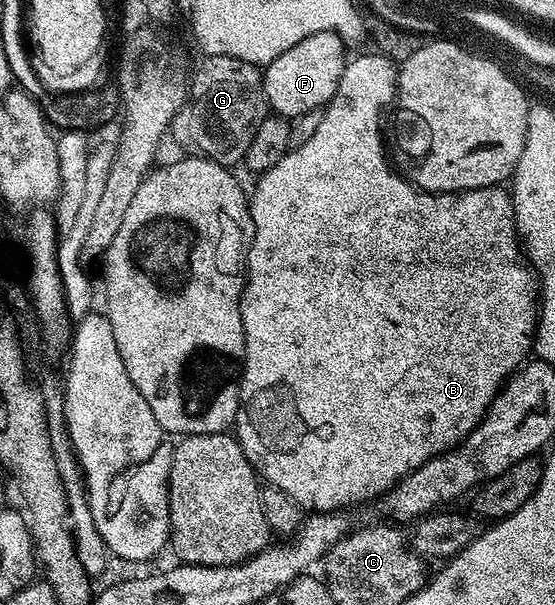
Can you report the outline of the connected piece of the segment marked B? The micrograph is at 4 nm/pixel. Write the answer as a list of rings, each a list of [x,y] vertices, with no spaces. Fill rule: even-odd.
[[[380,52],[373,54],[361,54],[358,58],[350,57],[343,68],[343,76],[339,80],[339,88],[335,96],[324,107],[319,128],[307,140],[307,144],[299,144],[291,148],[275,164],[275,168],[267,168],[256,179],[257,187],[249,198],[249,215],[253,221],[253,240],[249,243],[247,251],[247,273],[245,276],[245,287],[241,293],[241,319],[245,329],[245,360],[241,372],[241,403],[237,409],[237,421],[235,423],[235,437],[238,444],[243,448],[247,460],[253,465],[254,470],[268,485],[279,488],[291,496],[301,505],[305,512],[341,512],[344,506],[357,506],[360,502],[369,502],[372,498],[380,499],[382,495],[393,489],[401,479],[408,476],[412,470],[419,469],[427,460],[438,458],[440,454],[458,446],[476,426],[481,423],[487,408],[492,404],[507,379],[530,357],[529,349],[533,346],[533,333],[539,330],[539,282],[531,269],[530,263],[523,257],[523,246],[519,241],[517,232],[517,218],[513,215],[513,199],[508,189],[501,186],[488,186],[478,190],[459,190],[456,194],[431,194],[427,190],[419,190],[404,173],[391,167],[390,159],[387,157],[387,142],[381,139],[381,117],[394,105],[397,97],[397,71],[398,63],[394,59]]]

